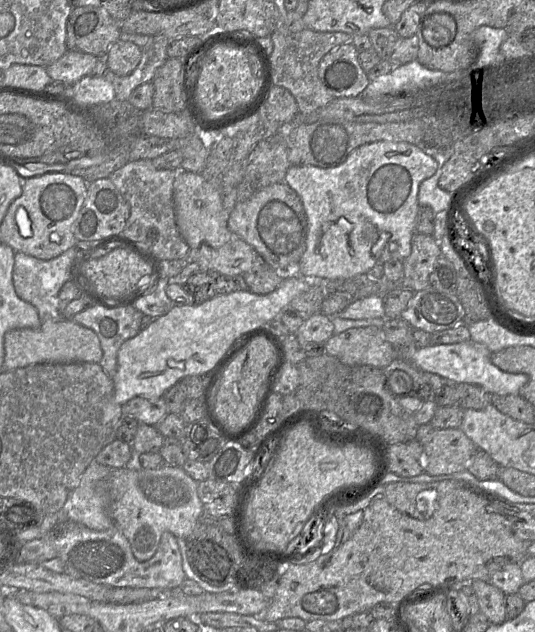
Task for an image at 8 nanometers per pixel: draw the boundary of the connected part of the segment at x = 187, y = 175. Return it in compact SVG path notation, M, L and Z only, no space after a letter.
M180 165L173 182L173 205L179 233L191 249L201 245L219 248L234 237L228 228L229 214L224 209L220 191L200 173L186 171Z

